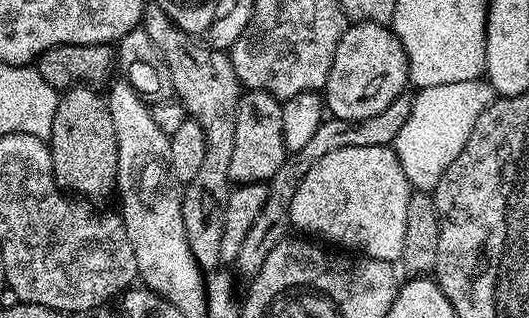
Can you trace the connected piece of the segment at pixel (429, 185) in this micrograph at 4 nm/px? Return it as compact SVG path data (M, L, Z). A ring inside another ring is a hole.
M485 78L424 87L413 96L411 115L404 121L392 146L415 192L433 192L440 177L444 177L448 165L452 165L452 161L460 157L460 149L468 145L468 137L472 137L472 125L476 125L476 117L480 117L480 113L495 98L494 86Z

